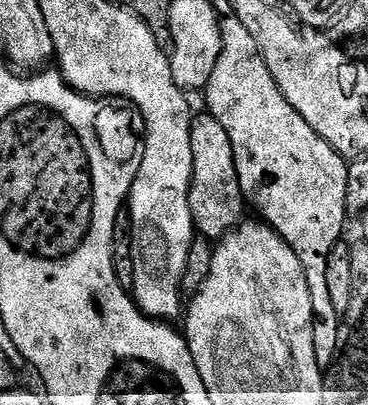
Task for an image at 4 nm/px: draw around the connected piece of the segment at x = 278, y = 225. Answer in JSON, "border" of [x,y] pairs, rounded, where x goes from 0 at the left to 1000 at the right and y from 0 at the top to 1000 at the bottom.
{"border":[[[609,40],[595,67],[601,136],[557,222],[557,269],[611,314],[622,353],[633,353],[663,499],[679,514],[685,506],[736,568],[796,610],[818,644],[856,770],[861,896],[870,914],[886,916],[921,869],[927,778],[897,748],[883,659],[894,625],[935,583],[932,553],[948,543],[938,491],[946,400],[769,242],[655,47]]]}

